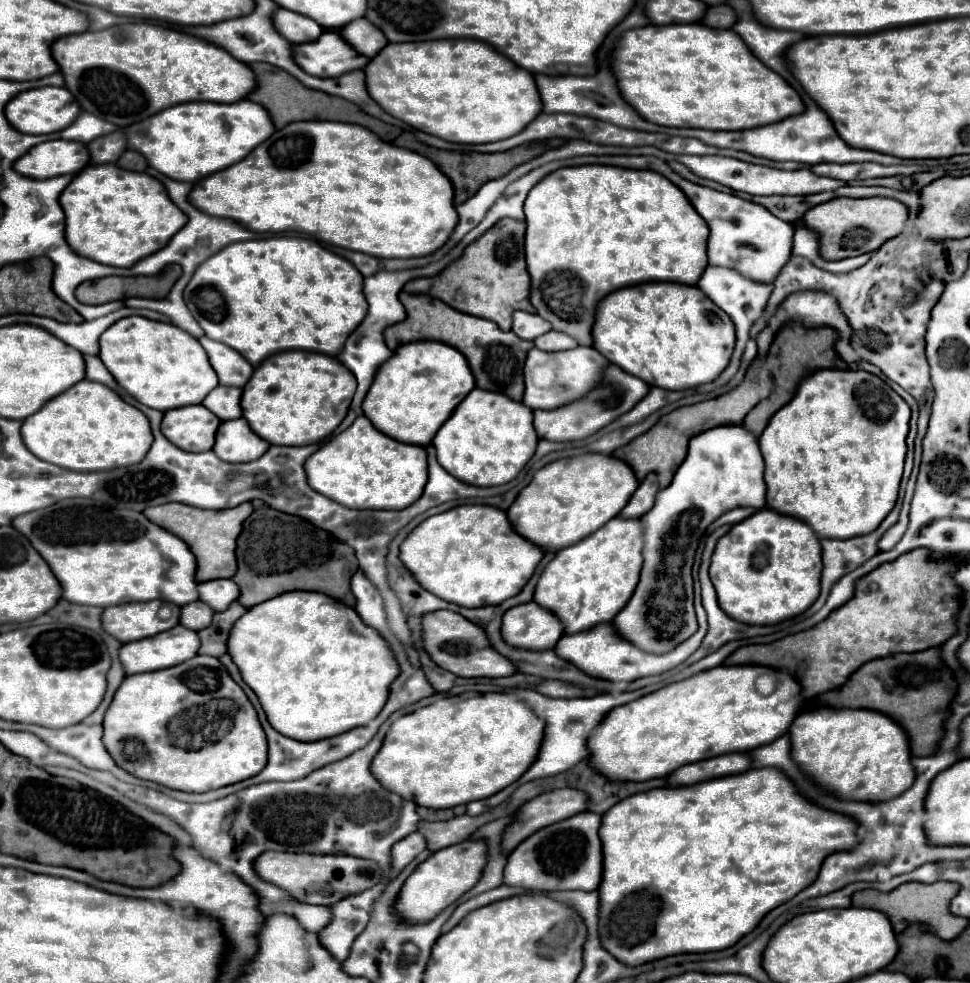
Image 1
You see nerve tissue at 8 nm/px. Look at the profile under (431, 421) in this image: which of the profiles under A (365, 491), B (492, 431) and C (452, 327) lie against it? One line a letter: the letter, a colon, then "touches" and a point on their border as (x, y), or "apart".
A: touches (388, 435)
B: touches (450, 415)
C: touches (447, 345)

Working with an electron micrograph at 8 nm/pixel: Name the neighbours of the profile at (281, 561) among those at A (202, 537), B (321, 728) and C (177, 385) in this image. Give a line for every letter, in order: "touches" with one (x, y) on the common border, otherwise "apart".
A: touches (237, 538)
B: touches (303, 590)
C: apart

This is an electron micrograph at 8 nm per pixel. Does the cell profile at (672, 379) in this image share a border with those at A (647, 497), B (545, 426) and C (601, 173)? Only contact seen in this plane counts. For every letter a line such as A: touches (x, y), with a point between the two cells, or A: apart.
A: apart
B: touches (630, 373)
C: touches (631, 286)

